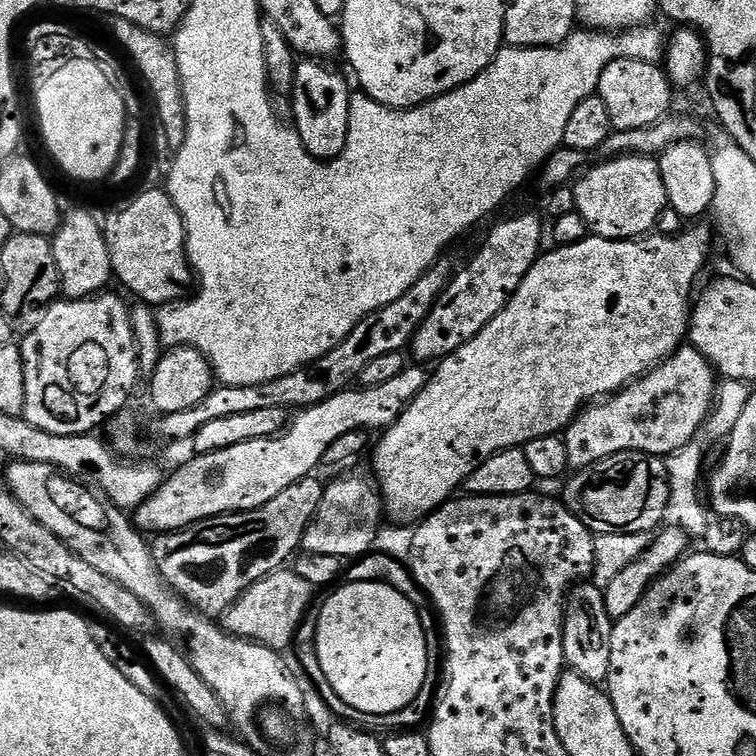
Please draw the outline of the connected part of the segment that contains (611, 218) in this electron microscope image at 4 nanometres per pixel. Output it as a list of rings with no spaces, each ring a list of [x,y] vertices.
[[[629,154],[600,163],[604,164],[589,167],[574,184],[575,211],[586,222],[589,233],[607,240],[635,240],[649,235],[657,227],[664,208],[668,207],[659,159]]]

